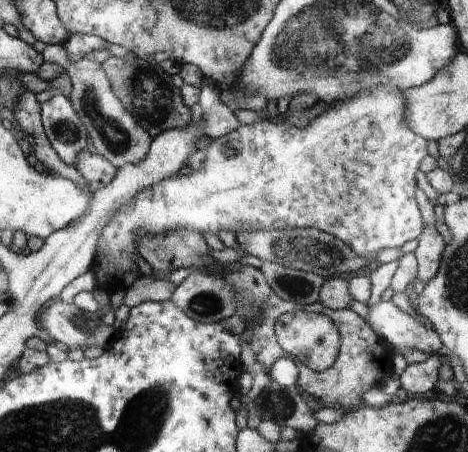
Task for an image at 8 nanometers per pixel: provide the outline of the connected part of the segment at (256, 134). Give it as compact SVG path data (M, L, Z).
M378 87L368 89L366 93L360 93L358 97L354 97L352 101L344 101L338 103L332 111L324 113L322 117L318 117L316 121L312 119L309 123L302 127L289 126L288 123L272 123L272 121L262 120L250 125L240 125L238 129L221 137L213 138L208 149L205 150L203 165L200 169L194 169L189 175L178 175L170 177L170 179L162 179L156 185L152 185L150 189L144 189L134 197L134 201L130 205L124 205L112 219L112 223L108 223L100 237L98 237L97 257L94 257L94 272L98 275L98 271L104 271L104 279L106 279L106 257L110 257L110 261L114 261L114 265L108 265L108 283L118 283L118 277L121 275L114 274L114 270L121 273L130 273L136 269L135 258L138 255L138 239L144 235L162 235L162 233L172 233L176 229L186 229L186 231L196 231L203 233L205 231L218 234L220 230L227 230L236 233L238 227L242 225L252 225L258 229L286 229L302 228L302 229L318 229L336 237L342 241L349 249L352 249L356 256L366 259L371 266L377 265L377 257L380 250L395 247L401 247L406 242L416 240L422 234L424 223L416 202L417 183L415 180L416 172L419 170L421 161L427 157L428 141L419 137L416 133L410 131L408 121L406 121L406 97L404 97L402 89L388 89L388 87Z

